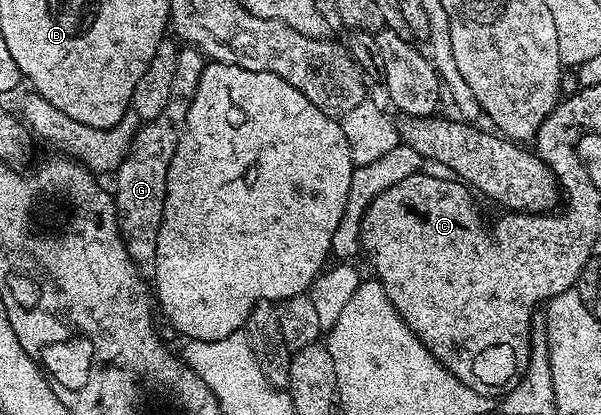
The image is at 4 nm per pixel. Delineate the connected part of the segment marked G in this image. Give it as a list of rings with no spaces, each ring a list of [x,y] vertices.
[[[183,47],[183,50],[178,50],[171,98],[169,103],[165,103],[165,111],[161,111],[157,119],[142,122],[135,130],[131,150],[113,174],[113,200],[119,218],[119,234],[127,245],[128,256],[143,271],[150,270],[155,264],[157,235],[161,231],[161,219],[165,211],[169,163],[173,159],[173,151],[177,151],[177,143],[183,134],[187,112],[191,106],[191,96],[197,91],[204,64],[205,58],[198,49]]]

